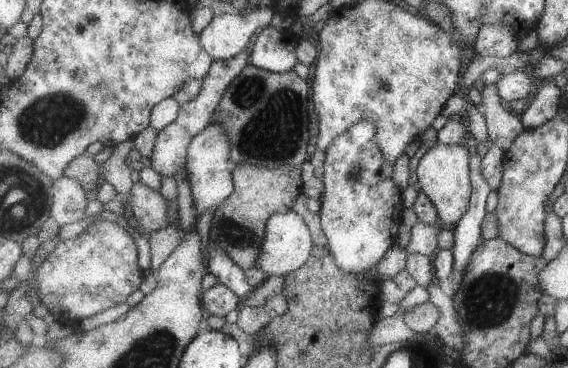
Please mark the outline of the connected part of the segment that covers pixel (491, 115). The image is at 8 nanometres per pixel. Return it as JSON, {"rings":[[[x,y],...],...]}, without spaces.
{"rings":[[[497,82],[484,86],[482,102],[484,105],[481,111],[487,122],[490,140],[508,144],[525,130],[522,118],[503,108],[503,104],[501,104],[503,98],[499,94]]]}

